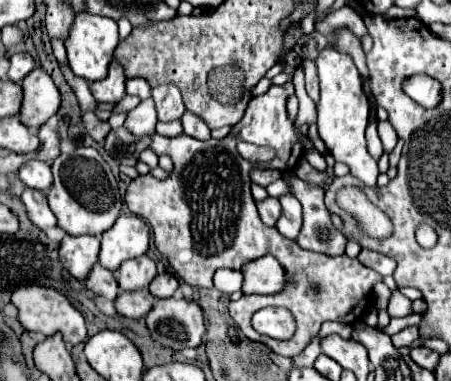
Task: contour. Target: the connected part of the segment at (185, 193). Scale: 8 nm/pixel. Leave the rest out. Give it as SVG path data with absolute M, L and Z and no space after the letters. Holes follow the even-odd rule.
M293 83L273 85L263 97L253 97L247 105L245 117L231 129L225 139L219 141L199 141L189 135L163 137L155 133L151 137L149 149L157 155L169 155L175 169L165 181L153 179L151 175L139 175L131 180L125 193L129 211L149 221L159 253L169 261L175 273L193 287L209 289L213 283L213 273L217 269L243 269L243 265L267 253L287 269L290 281L283 291L273 295L243 295L239 301L231 301L229 305L233 321L248 339L265 343L283 357L299 355L311 343L321 323L325 321L339 321L349 325L361 321L363 311L369 307L367 295L371 295L373 285L383 279L373 269L361 265L359 259L349 259L347 255L329 257L315 251L303 251L295 241L285 239L277 233L277 229L265 227L259 219L249 189L249 175L255 165L237 155L235 147L239 141L273 147L277 151L277 157L271 163L265 163L265 167L291 171L303 157L303 145L285 109L289 95L293 95ZM313 283L317 283L321 291L313 291ZM272 305L291 311L297 325L291 339L277 341L263 337L253 329L251 319L254 313Z

